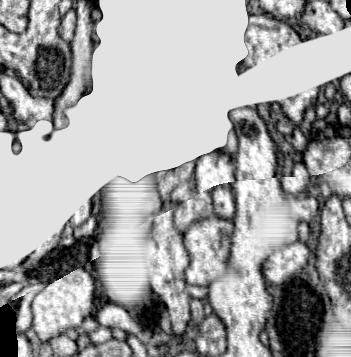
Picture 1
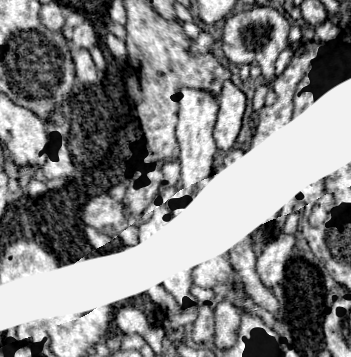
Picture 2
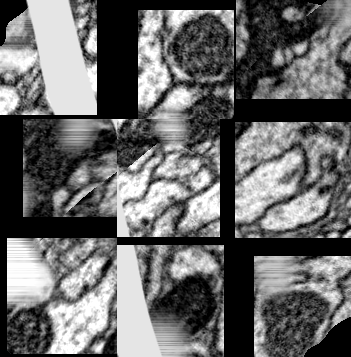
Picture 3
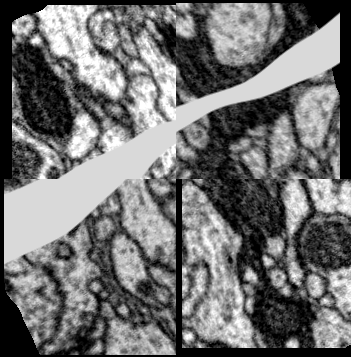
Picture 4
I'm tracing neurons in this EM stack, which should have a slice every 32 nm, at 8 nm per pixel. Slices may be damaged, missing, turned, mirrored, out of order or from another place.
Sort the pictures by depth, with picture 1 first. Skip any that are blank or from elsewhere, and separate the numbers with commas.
1, 4, 3, 2

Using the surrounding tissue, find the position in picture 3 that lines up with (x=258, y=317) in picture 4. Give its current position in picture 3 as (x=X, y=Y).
(x=304, y=37)

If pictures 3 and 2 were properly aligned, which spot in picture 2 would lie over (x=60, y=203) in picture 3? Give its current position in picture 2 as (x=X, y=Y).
(x=160, y=293)

